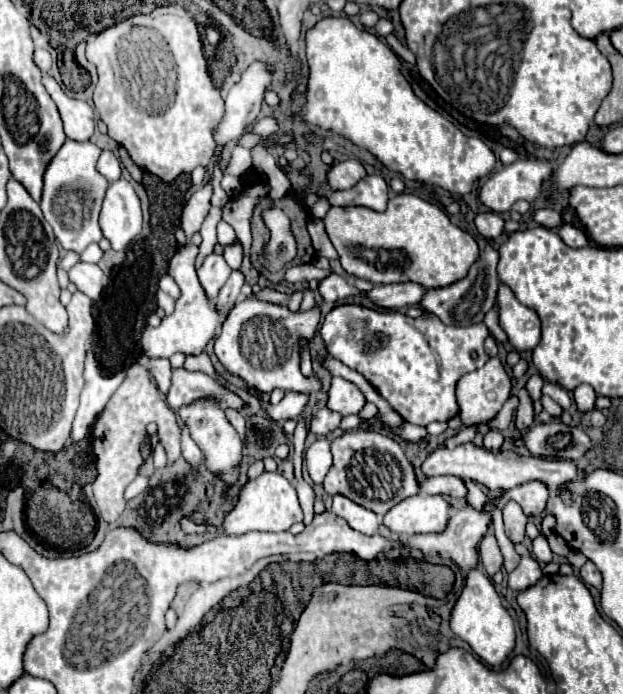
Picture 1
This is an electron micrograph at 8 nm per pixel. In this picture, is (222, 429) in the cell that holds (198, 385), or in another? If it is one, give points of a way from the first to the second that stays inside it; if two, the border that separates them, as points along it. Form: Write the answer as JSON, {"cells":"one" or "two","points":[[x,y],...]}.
{"cells":"two","points":[[176,410],[194,403],[194,400],[205,399],[208,396],[218,398],[220,406],[225,409]]}

